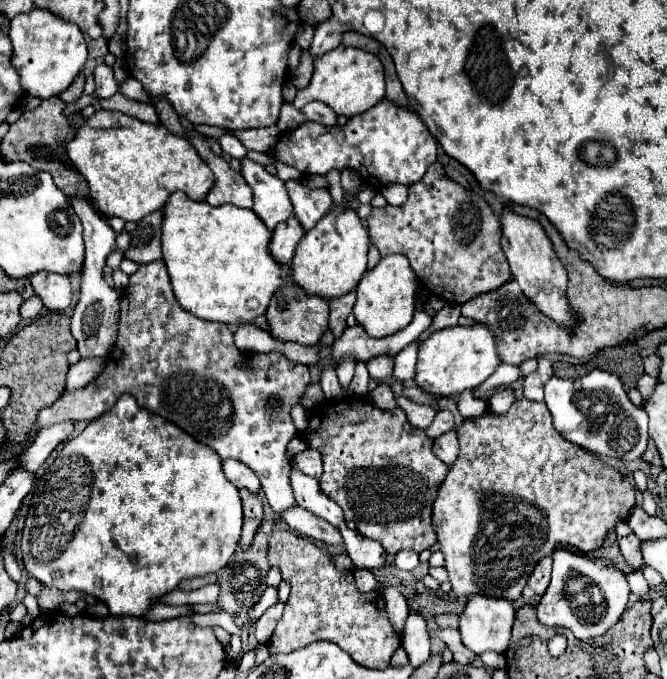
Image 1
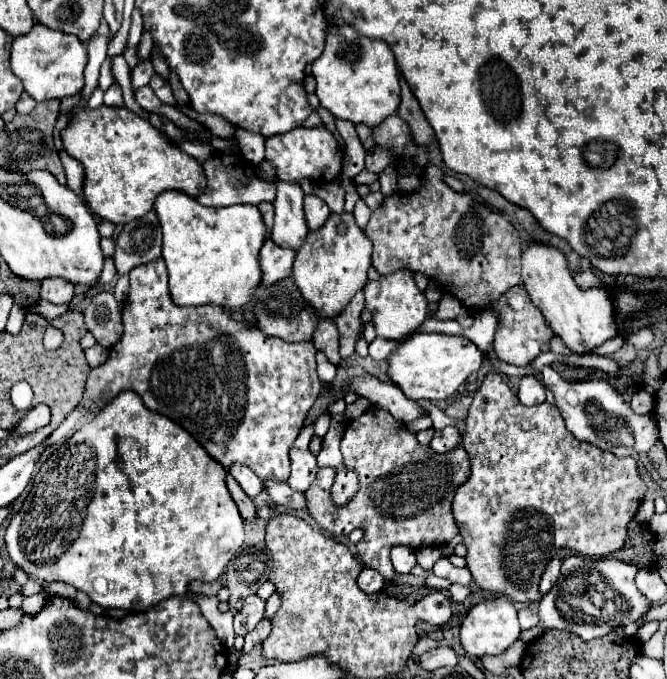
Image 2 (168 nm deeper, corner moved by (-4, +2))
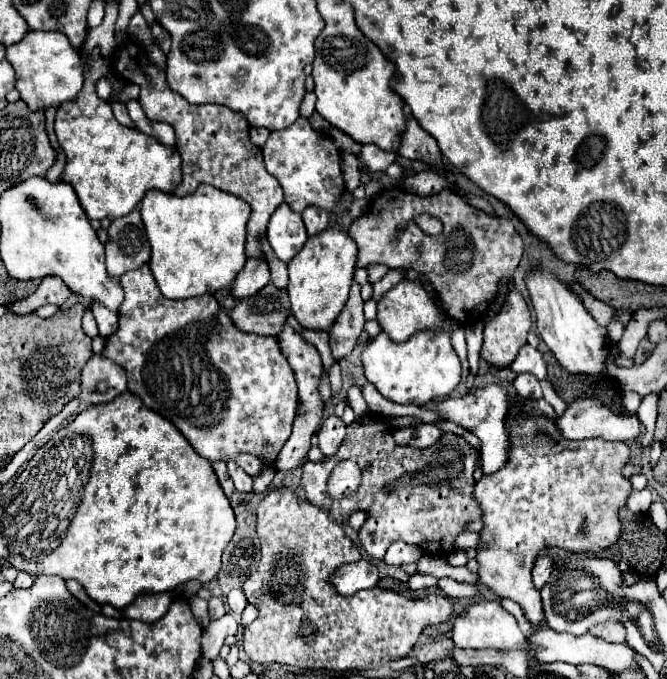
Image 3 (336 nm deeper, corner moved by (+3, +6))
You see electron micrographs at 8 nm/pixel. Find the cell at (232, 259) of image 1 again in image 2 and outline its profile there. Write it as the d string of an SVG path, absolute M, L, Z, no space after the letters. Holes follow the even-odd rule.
M176 190L162 192L154 202L156 216L162 226L162 258L168 266L168 290L176 306L198 306L198 304L216 304L224 308L240 308L250 302L254 288L258 286L262 272L258 266L258 250L264 244L266 226L256 206L236 204L236 206L202 206L188 194Z

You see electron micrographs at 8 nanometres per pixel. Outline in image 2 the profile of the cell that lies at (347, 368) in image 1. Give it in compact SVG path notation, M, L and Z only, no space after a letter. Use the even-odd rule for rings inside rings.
M398 270L380 280L368 280L364 286L366 308L372 310L372 322L376 324L376 334L386 340L402 340L416 332L428 318L428 300L424 292L416 286L410 270Z

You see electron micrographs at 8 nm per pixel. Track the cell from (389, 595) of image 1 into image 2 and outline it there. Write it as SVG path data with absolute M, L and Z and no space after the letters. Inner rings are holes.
M370 406L360 418L348 422L348 428L342 438L342 456L344 456L344 464L354 468L360 476L358 494L350 500L348 506L334 508L330 500L330 488L332 488L336 470L329 467L320 468L314 482L304 492L306 506L312 518L334 536L348 536L354 530L354 526L362 528L364 536L356 544L360 552L360 560L364 562L364 566L378 570L386 582L390 582L396 573L390 561L392 546L408 546L414 550L424 546L442 546L442 544L448 544L458 534L456 520L452 518L452 498L456 490L468 480L470 462L464 446L456 446L446 454L438 454L428 446L420 446L416 442L416 436L408 432L408 428L402 422L396 422L392 414L388 414L382 408Z

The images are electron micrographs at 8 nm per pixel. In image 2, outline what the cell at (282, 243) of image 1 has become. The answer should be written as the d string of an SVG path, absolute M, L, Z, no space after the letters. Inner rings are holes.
M266 240L260 250L260 270L262 284L272 284L284 280L292 274L292 262L296 252L276 246L272 240Z

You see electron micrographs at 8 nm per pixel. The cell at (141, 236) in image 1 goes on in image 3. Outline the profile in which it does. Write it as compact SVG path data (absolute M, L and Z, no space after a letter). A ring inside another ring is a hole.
M139 210L113 220L109 226L109 240L105 244L107 274L111 278L119 278L121 274L149 262L149 258L151 246Z

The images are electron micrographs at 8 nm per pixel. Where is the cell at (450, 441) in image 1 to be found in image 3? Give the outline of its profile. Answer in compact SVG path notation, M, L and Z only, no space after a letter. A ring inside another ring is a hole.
M419 424L417 434L413 436L413 442L409 442L409 446L413 446L413 448L429 448L441 438L441 434L443 432L435 424Z

